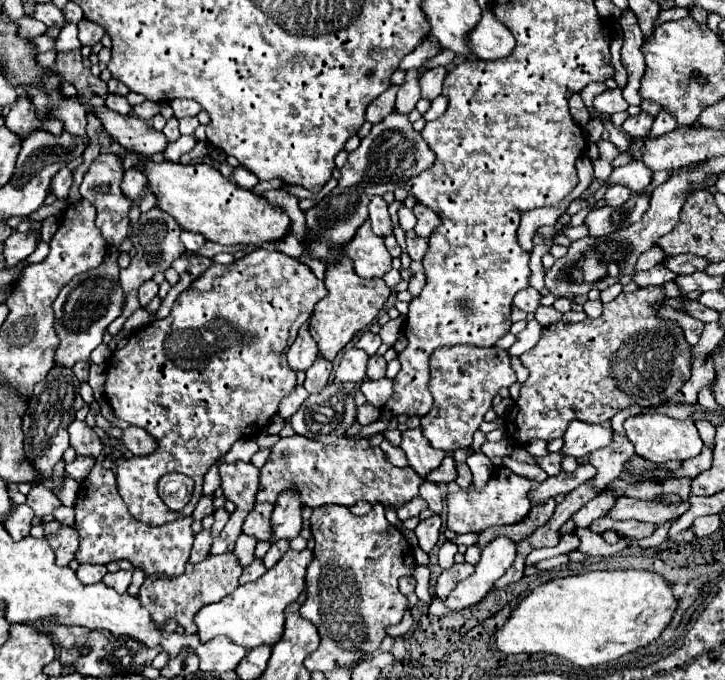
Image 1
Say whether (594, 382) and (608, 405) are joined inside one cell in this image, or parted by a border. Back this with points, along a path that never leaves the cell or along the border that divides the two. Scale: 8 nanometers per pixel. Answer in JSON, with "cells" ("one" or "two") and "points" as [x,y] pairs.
{"cells":"one","points":[[598,395]]}

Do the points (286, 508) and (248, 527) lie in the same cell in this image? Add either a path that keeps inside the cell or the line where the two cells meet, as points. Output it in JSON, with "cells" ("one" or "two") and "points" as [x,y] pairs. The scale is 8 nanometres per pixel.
{"cells":"two","points":[[270,541],[270,537],[272,537],[273,533],[273,527],[270,523],[270,517],[273,515],[275,505]]}

